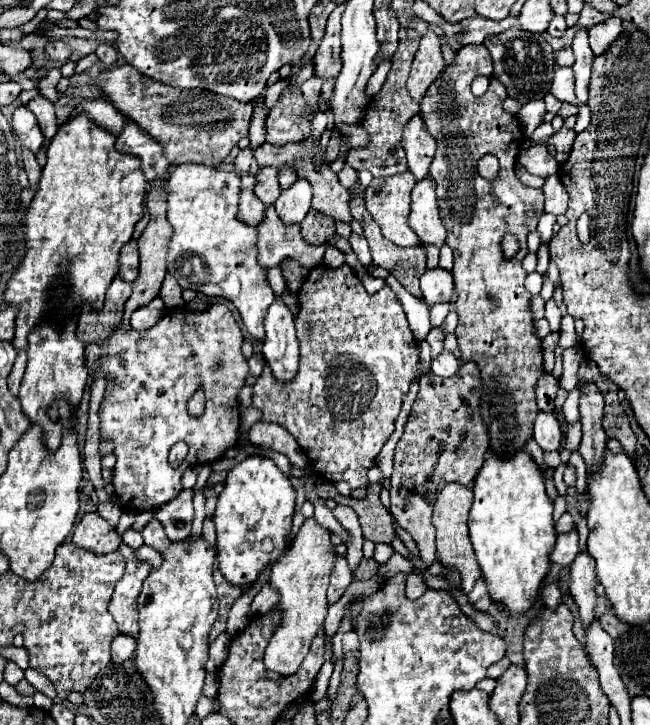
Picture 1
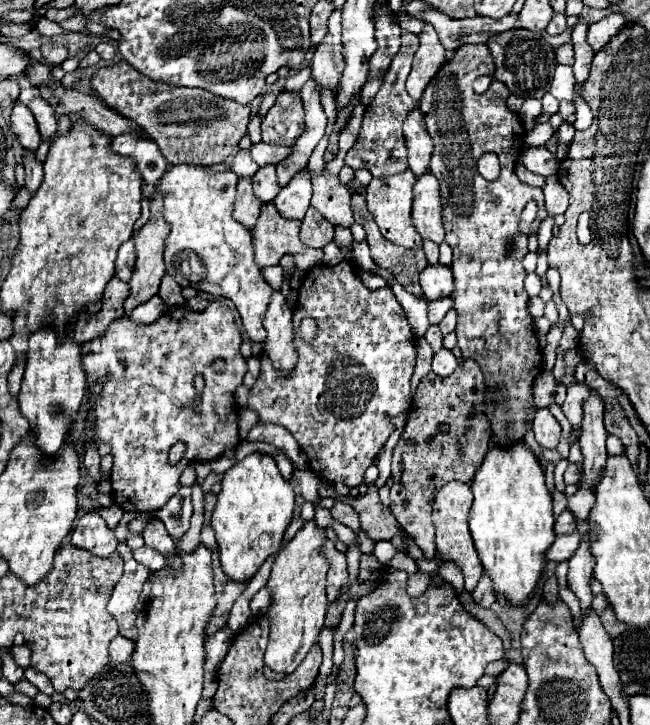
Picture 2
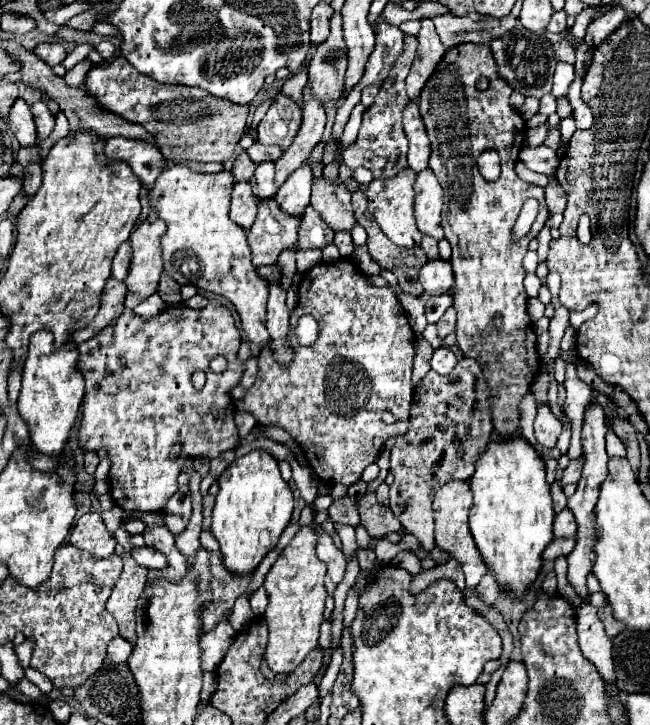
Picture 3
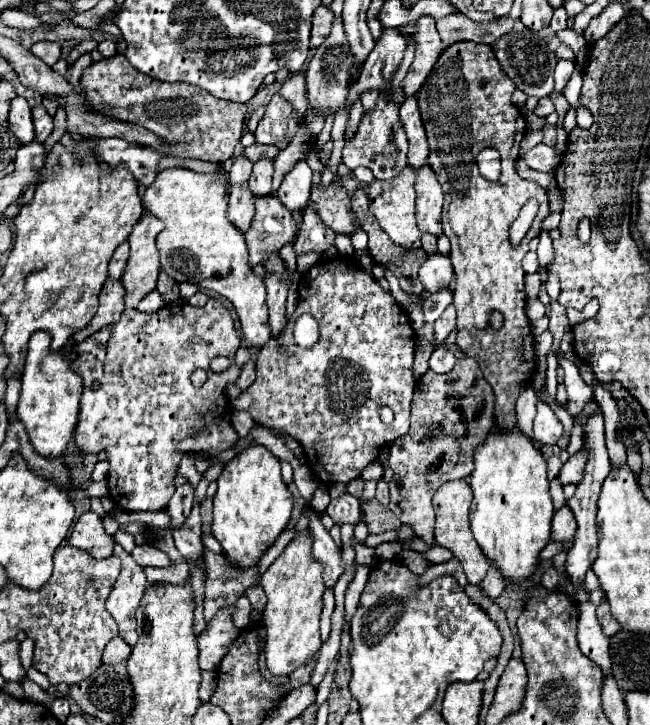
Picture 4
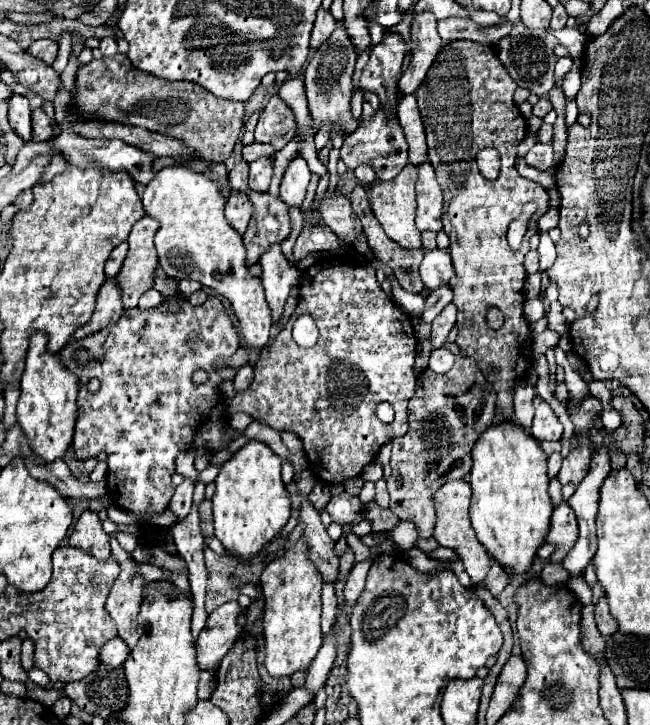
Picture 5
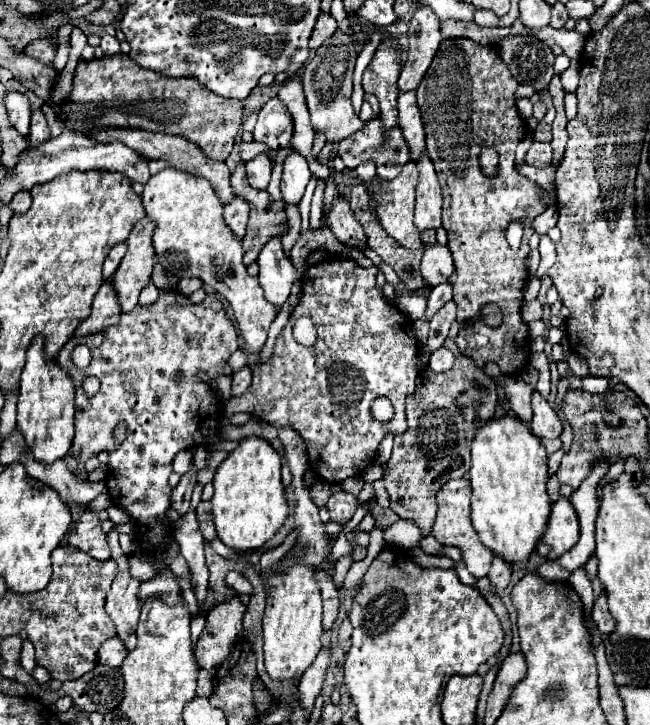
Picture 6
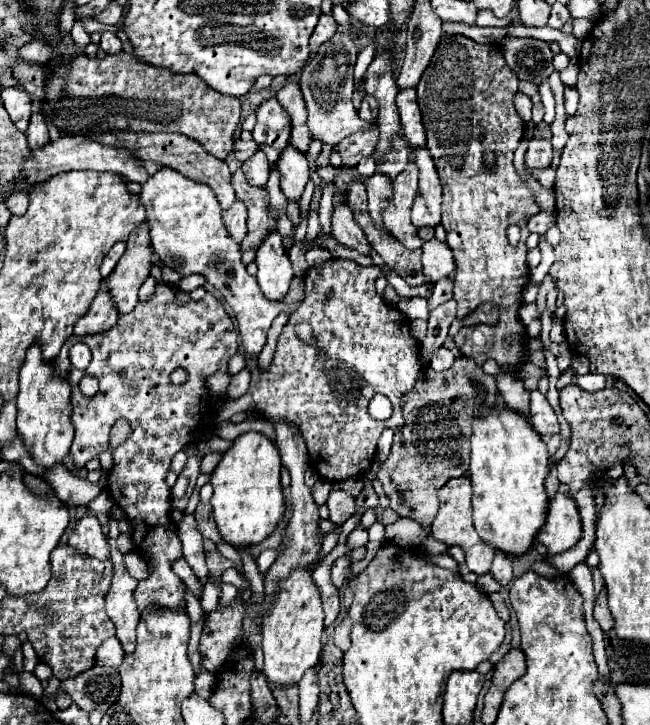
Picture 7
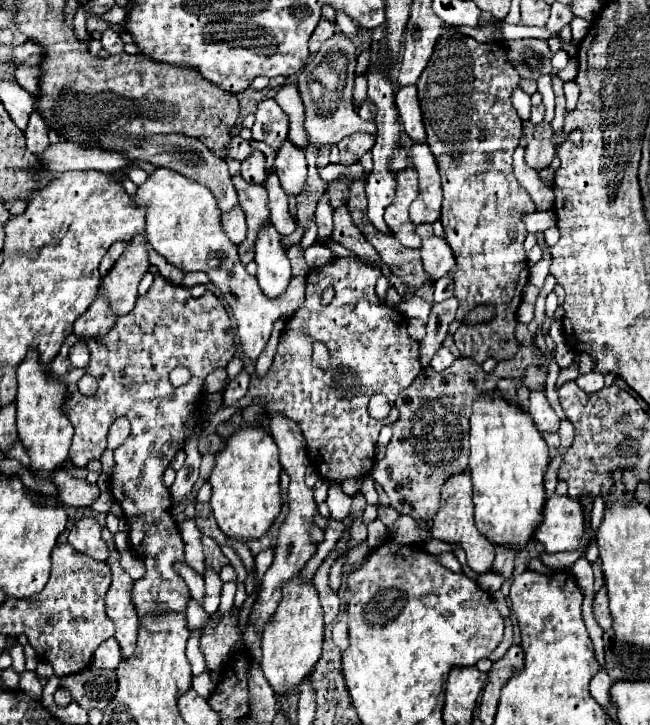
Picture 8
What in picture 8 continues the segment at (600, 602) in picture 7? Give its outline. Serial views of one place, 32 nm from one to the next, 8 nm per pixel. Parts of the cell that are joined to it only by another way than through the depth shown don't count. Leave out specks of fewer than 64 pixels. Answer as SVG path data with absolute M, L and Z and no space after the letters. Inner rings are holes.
M604 586L594 596L594 618L600 624L600 628L604 628L604 630L608 630L612 626L612 616L608 612L608 598L606 598Z

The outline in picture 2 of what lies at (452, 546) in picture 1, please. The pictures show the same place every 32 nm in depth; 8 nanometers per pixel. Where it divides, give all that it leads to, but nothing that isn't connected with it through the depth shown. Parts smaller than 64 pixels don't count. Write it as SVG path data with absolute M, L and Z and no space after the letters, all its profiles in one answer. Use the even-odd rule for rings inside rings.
M448 482L444 488L440 488L436 492L436 498L434 498L434 514L432 514L432 520L434 520L434 526L436 526L436 548L438 548L438 552L440 552L440 556L444 560L456 562L462 568L462 572L452 562L442 562L436 574L426 574L426 572L412 574L408 578L408 594L412 598L424 594L424 590L430 586L430 580L434 576L450 582L458 592L462 592L464 588L466 590L474 590L476 588L480 576L484 574L484 566L478 560L478 552L474 548L474 540L472 540L470 530L468 530L468 510L470 510L470 506L472 506L472 490L464 482ZM462 574L464 574L464 578L462 578Z

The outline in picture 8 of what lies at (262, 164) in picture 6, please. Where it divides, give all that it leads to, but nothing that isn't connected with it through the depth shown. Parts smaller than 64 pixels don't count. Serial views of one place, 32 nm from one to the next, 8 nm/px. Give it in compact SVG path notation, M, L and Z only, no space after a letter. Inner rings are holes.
M254 150L240 168L240 174L250 184L264 184L266 170L264 170L264 154L260 150Z

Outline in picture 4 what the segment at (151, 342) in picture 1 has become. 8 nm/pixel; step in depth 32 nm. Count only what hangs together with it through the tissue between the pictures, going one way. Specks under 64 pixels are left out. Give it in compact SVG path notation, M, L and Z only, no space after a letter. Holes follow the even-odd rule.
M210 298L206 306L192 308L184 300L170 302L160 310L146 314L140 310L124 310L120 320L110 326L110 338L106 348L93 348L93 335L84 342L70 344L68 352L78 356L72 360L72 370L82 378L84 390L80 396L80 416L76 424L76 448L80 456L98 454L104 450L108 454L108 488L110 498L116 508L124 512L160 512L166 508L174 494L174 476L180 462L180 450L186 442L186 452L208 452L216 456L228 450L238 434L230 422L228 400L224 398L224 388L236 382L240 368L230 366L224 372L212 372L210 362L216 356L232 358L240 346L240 336L234 328L234 320L220 300ZM196 368L208 372L208 382L202 388L194 388L190 376ZM98 380L100 388L92 390L90 384ZM220 420L220 422L218 422ZM194 436L194 438L192 438Z

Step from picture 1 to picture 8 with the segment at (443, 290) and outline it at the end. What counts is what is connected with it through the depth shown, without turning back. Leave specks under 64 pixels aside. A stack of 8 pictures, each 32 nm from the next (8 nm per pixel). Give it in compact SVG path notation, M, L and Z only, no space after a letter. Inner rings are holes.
M428 236L422 238L422 262L430 280L438 280L456 268L456 260L452 248L448 246L444 236Z

